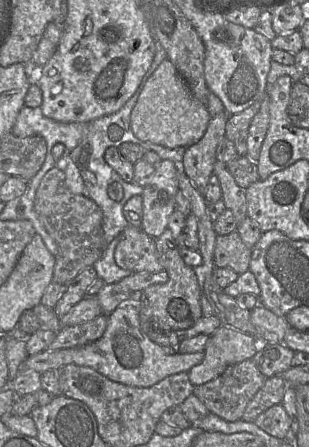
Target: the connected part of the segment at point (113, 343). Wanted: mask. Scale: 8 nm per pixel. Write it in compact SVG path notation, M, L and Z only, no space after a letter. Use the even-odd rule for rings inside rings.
M123 303L108 315L106 330L98 340L73 348L45 350L28 356L21 370L39 373L58 370L68 364L91 367L112 381L134 387L150 387L168 376L189 372L205 359L205 352L168 354L163 346L153 342L140 327L140 312L135 303Z

